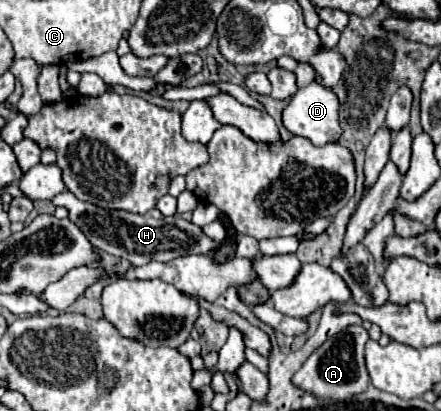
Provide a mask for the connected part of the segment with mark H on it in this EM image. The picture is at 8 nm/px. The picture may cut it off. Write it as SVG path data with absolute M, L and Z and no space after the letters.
M64 191L62 195L56 195L52 199L54 205L62 205L70 211L70 219L86 231L86 237L90 243L94 243L98 249L130 261L134 267L146 265L150 261L168 263L182 255L210 255L220 245L210 239L198 225L192 221L186 221L178 215L164 217L158 209L150 209L146 215L130 215L128 211L106 211L100 207L94 207L92 203L82 203L70 195L70 191Z

